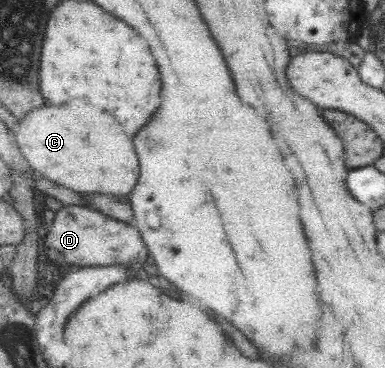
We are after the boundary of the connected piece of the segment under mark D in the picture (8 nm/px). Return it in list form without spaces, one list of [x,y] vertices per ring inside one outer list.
[[[64,205],[43,235],[43,251],[51,261],[77,266],[127,266],[137,269],[145,263],[147,248],[131,223],[117,221],[87,206]]]

